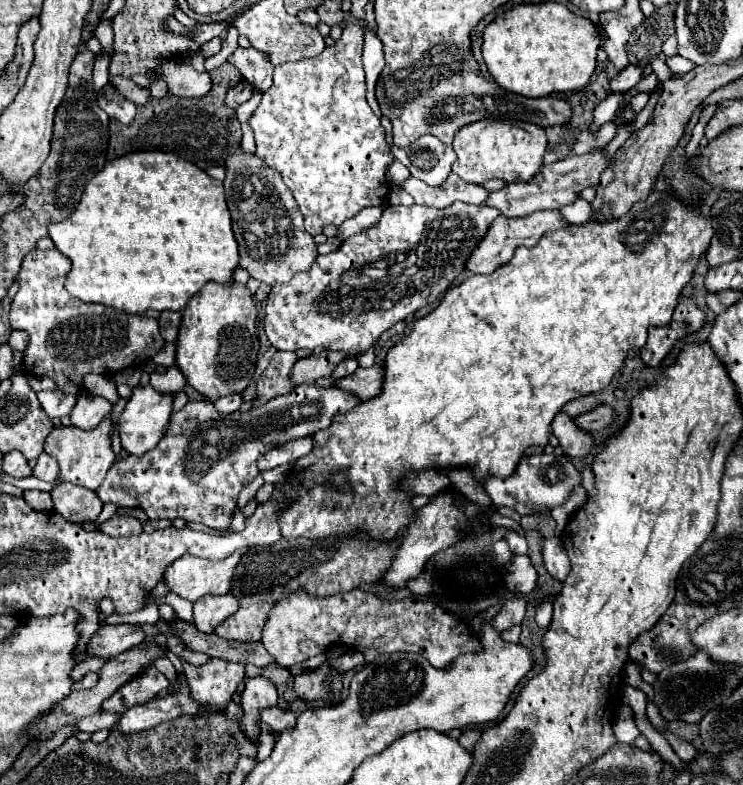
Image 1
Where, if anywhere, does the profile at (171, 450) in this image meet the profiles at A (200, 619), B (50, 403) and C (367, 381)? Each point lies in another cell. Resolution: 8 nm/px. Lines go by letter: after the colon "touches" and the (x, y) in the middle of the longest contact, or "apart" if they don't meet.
A: apart
B: apart
C: touches (347, 392)

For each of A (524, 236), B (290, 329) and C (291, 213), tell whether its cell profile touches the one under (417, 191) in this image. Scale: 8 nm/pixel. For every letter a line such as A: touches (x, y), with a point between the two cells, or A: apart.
A: apart
B: touches (449, 205)
C: apart

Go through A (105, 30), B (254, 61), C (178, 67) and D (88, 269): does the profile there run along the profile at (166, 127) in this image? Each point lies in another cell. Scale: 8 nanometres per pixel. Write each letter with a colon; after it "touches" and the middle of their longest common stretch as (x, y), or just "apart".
A: apart
B: touches (236, 69)
C: touches (196, 96)
D: touches (162, 151)

